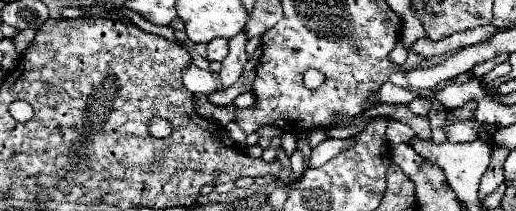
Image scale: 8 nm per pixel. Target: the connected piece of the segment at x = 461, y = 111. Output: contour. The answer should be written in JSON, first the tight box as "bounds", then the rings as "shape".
{"bounds":[443,99,475,131],"shape":[[[475,99],[473,101],[469,101],[469,103],[465,103],[463,107],[457,107],[457,109],[451,109],[449,113],[447,113],[447,121],[445,121],[445,125],[443,125],[443,131],[445,131],[445,127],[449,127],[449,125],[453,125],[453,123],[457,123],[457,121],[471,121],[471,119],[475,119]]]}

